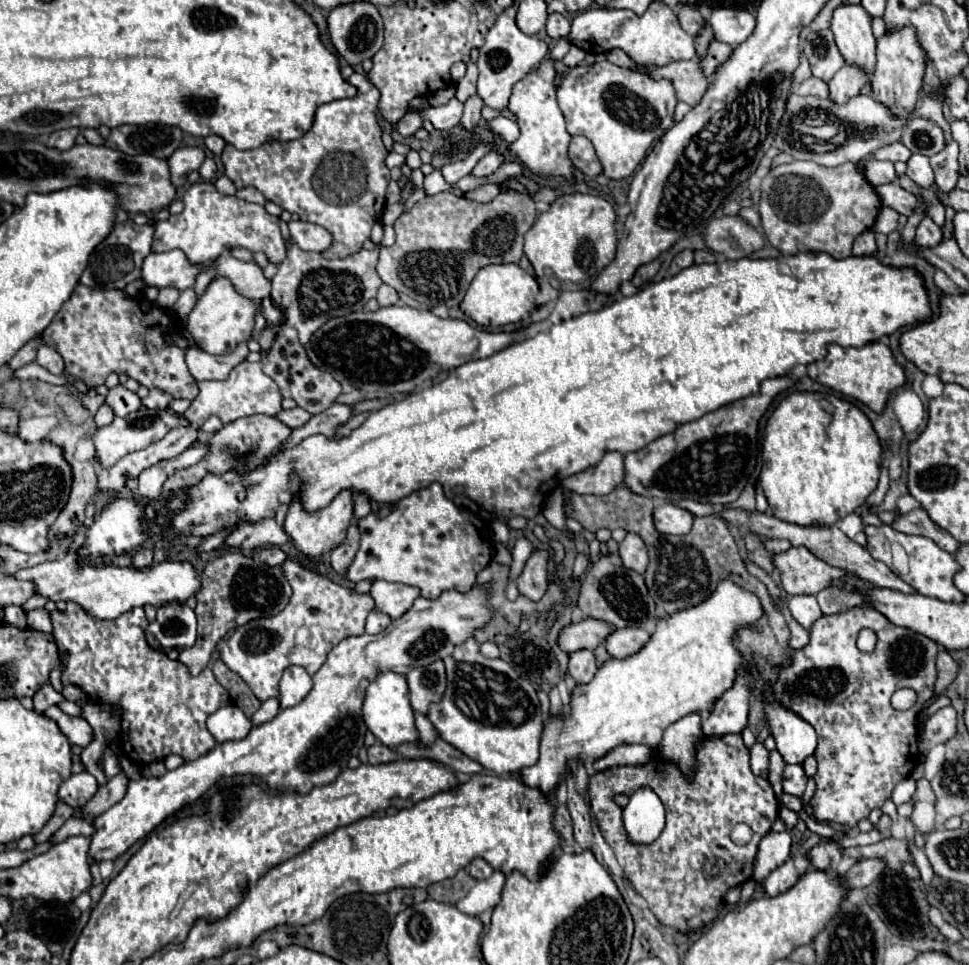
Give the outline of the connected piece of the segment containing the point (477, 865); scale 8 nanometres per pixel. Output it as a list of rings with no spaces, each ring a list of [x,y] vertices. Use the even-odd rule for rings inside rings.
[[[475,858],[475,860],[469,864],[469,874],[471,874],[475,880],[485,880],[485,878],[489,878],[489,876],[493,874],[493,868],[491,868],[485,860]]]

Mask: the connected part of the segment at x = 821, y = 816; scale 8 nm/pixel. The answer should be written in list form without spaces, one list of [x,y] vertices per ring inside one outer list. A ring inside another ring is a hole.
[[[851,608],[845,614],[823,616],[815,622],[811,630],[811,642],[793,652],[793,662],[779,670],[779,678],[773,684],[773,696],[783,706],[797,712],[803,720],[813,724],[819,734],[819,744],[815,750],[817,792],[811,800],[813,816],[819,822],[837,822],[855,828],[859,820],[867,818],[871,810],[881,808],[891,796],[895,784],[907,778],[919,762],[917,752],[917,714],[925,700],[933,696],[933,684],[937,680],[937,652],[939,646],[909,628],[891,624],[875,608]],[[863,628],[871,628],[877,634],[877,644],[873,652],[861,652],[857,648],[857,636]],[[899,688],[911,688],[917,692],[917,702],[913,708],[899,712],[891,706],[891,696]]]

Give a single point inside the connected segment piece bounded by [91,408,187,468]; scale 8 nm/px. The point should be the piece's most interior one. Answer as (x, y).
(137, 430)

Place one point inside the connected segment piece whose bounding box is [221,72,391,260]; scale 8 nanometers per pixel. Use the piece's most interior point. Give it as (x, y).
(335, 175)

